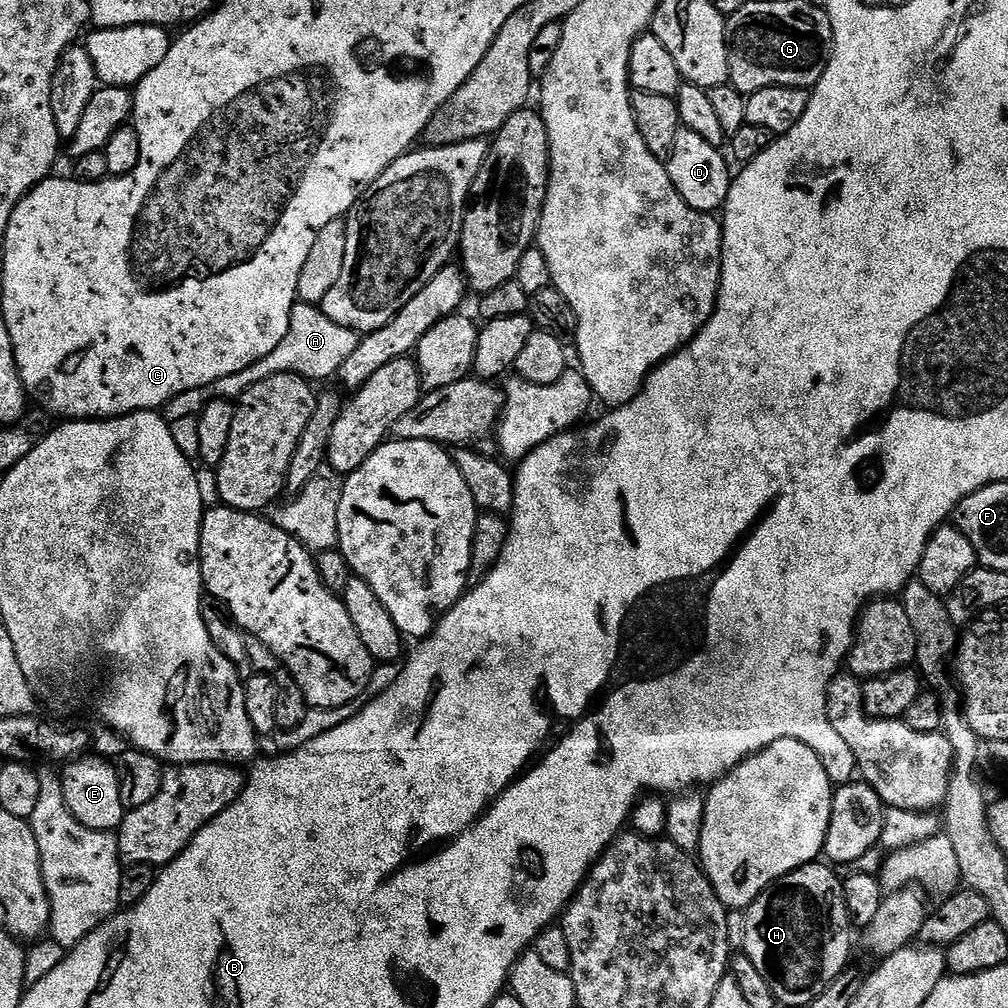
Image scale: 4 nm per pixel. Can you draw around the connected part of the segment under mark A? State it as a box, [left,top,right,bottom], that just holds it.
[162,302,361,424]

